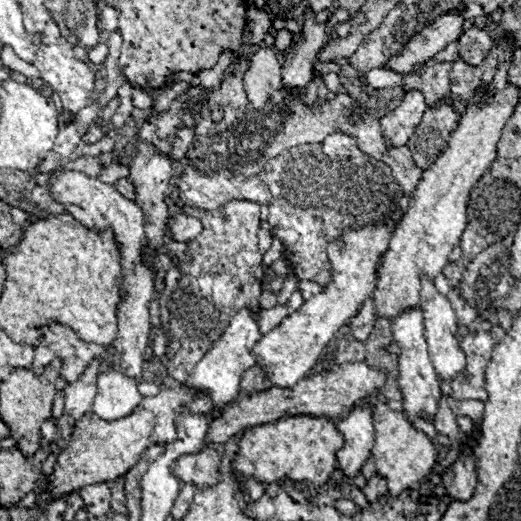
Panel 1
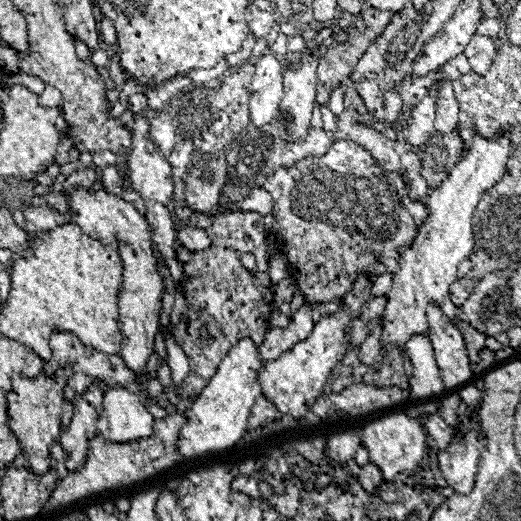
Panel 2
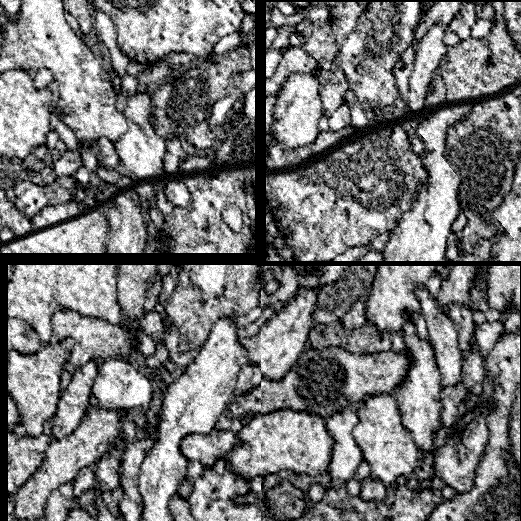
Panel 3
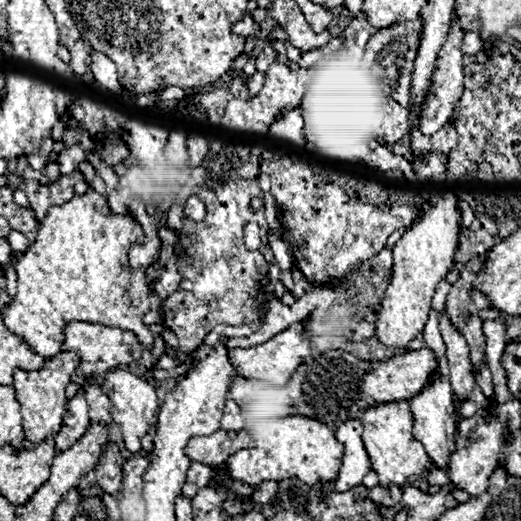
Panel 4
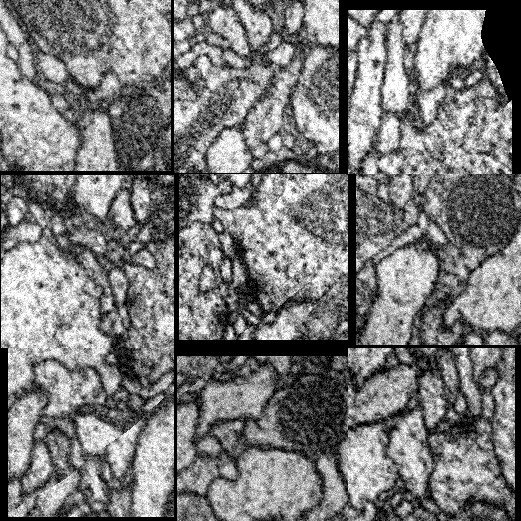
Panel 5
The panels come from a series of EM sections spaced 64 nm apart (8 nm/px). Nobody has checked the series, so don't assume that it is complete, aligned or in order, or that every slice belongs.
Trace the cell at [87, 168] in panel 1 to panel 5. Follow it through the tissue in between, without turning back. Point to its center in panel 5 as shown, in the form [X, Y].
[16, 209]

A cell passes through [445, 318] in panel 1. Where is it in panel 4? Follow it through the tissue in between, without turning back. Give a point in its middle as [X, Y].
[461, 368]

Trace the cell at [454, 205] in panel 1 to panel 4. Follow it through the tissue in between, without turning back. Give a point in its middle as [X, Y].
[423, 257]

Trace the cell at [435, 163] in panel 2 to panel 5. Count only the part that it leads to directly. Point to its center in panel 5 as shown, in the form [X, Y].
[401, 185]

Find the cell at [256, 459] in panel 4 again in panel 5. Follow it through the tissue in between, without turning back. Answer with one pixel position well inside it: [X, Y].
[276, 486]

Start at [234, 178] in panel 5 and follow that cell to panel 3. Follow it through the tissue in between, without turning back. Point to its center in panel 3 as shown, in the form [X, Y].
[297, 113]

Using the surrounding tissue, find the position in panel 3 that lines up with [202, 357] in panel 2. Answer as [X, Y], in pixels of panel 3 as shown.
[195, 322]

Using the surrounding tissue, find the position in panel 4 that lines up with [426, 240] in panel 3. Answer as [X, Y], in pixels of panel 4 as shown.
[432, 240]

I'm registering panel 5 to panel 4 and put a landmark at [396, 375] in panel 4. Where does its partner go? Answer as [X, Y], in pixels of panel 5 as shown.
[365, 394]

